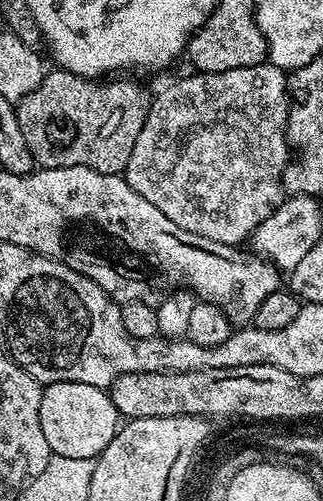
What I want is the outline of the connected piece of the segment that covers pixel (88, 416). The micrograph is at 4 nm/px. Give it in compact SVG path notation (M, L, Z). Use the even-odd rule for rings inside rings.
M50 382L43 387L40 396L40 423L46 444L50 444L55 457L95 460L106 444L114 440L118 415L107 389L77 382Z

